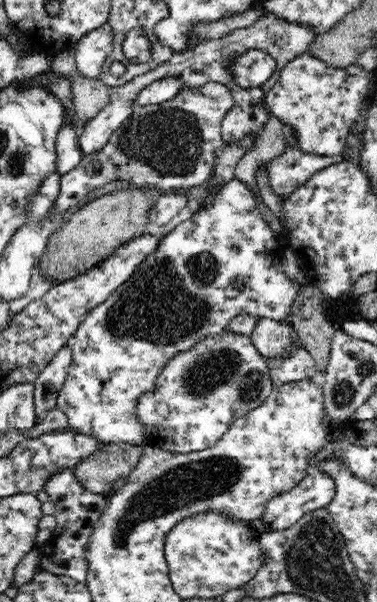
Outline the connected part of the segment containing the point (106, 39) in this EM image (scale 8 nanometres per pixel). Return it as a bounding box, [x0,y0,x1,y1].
[74,23,113,79]

